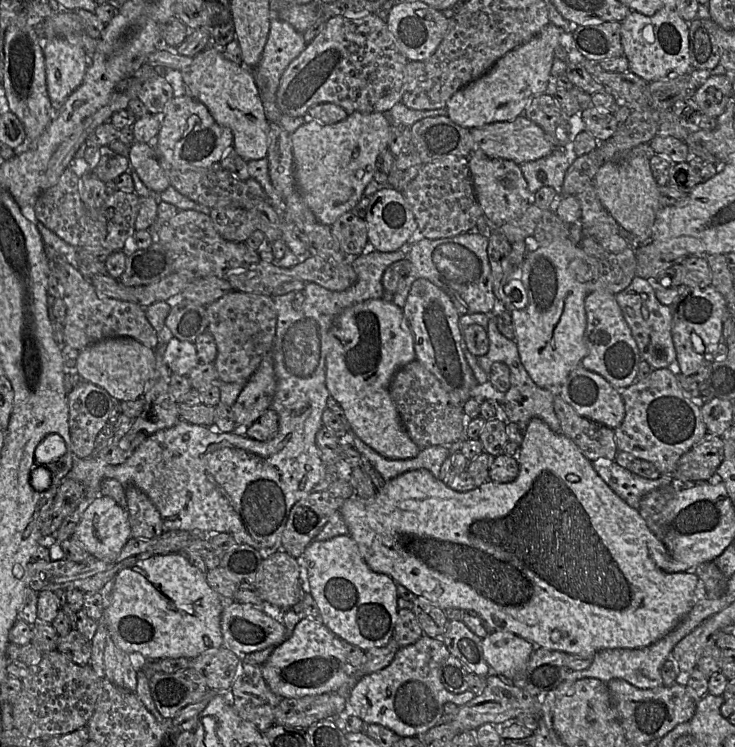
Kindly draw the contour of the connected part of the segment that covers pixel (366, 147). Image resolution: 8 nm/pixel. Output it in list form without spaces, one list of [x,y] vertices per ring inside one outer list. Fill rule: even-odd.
[[[353,112],[344,120],[333,124],[309,119],[306,114],[305,122],[291,134],[297,186],[305,203],[320,224],[331,226],[340,216],[350,212],[364,196],[366,186],[374,179],[379,154],[389,148],[391,127],[387,115],[382,112]]]

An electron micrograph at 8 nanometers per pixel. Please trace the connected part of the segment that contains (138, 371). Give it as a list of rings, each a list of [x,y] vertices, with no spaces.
[[[130,337],[107,338],[80,350],[76,368],[85,381],[105,389],[117,401],[143,398],[154,377],[155,353]]]

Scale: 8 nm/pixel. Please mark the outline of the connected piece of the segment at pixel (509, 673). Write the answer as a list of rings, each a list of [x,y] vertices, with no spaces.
[[[491,631],[482,639],[482,650],[490,671],[510,680],[527,665],[535,646],[506,631]]]

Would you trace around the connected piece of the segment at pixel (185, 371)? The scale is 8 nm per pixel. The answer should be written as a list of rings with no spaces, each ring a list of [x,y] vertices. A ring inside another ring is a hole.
[[[164,327],[158,334],[158,342],[167,343],[164,362],[172,372],[180,376],[188,376],[200,363],[195,344],[188,341],[180,341],[173,337],[170,331]]]

